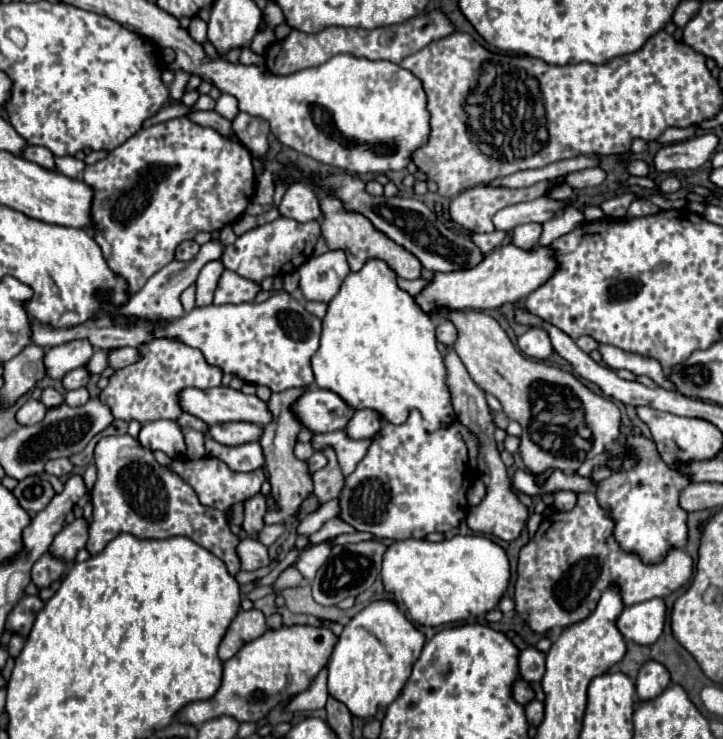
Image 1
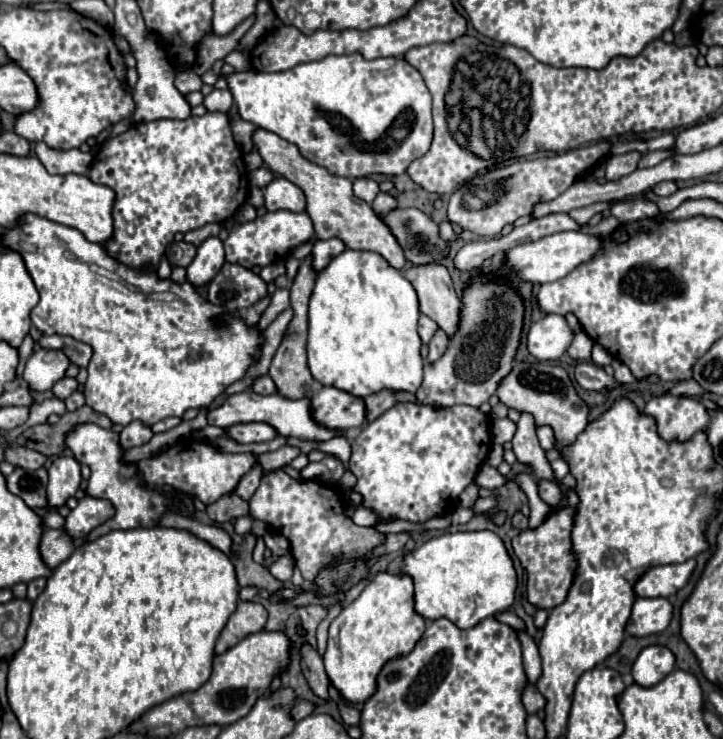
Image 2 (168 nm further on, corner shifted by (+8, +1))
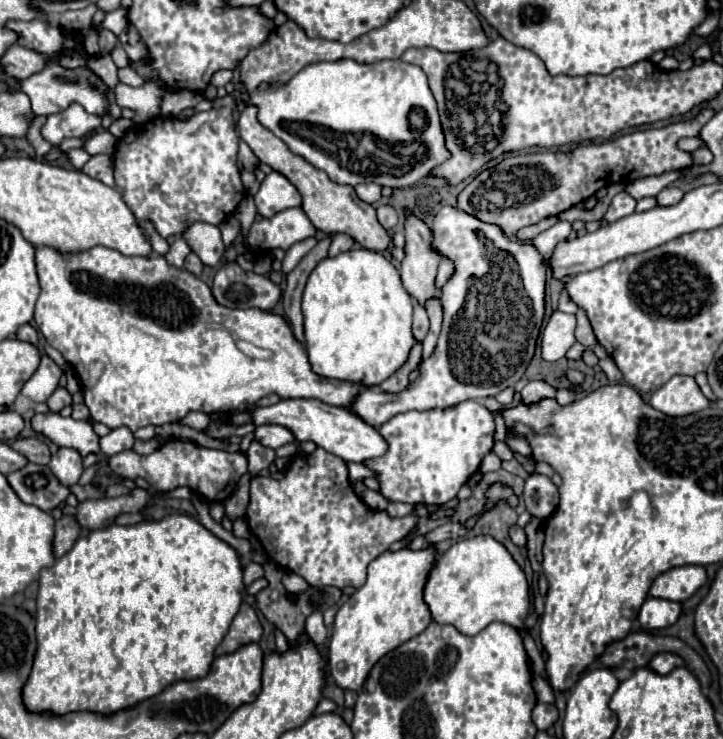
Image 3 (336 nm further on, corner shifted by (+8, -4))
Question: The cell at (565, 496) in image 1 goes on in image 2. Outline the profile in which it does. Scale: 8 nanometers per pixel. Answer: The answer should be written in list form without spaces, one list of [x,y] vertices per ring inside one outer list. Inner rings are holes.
[[[539,481],[539,495],[551,507],[557,507],[561,503],[561,489],[551,481]]]

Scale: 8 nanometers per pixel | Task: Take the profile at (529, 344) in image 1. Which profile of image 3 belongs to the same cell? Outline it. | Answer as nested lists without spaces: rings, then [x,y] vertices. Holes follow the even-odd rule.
[[[555,310],[549,324],[545,326],[543,340],[541,340],[543,358],[549,362],[563,358],[565,352],[575,344],[573,332],[575,332],[575,316]]]

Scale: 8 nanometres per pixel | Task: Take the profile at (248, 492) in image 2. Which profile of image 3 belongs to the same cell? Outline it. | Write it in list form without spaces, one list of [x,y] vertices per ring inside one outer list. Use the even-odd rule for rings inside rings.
[[[253,440],[249,450],[245,452],[245,456],[249,460],[249,472],[251,472],[251,476],[255,476],[259,470],[267,468],[275,460],[275,450],[259,444],[257,440]]]

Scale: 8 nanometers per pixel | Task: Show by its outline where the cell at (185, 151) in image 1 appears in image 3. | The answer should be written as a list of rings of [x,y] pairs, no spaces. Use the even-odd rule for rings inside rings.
[[[221,106],[221,108],[211,108],[207,112],[197,112],[193,114],[189,120],[179,120],[175,116],[157,116],[153,120],[149,120],[147,124],[137,124],[133,126],[133,130],[129,130],[123,138],[123,142],[117,144],[117,150],[115,150],[115,182],[117,182],[117,188],[121,190],[123,194],[123,200],[127,202],[127,206],[133,210],[133,214],[137,216],[139,222],[143,222],[145,218],[153,220],[157,232],[167,238],[171,234],[179,236],[193,220],[205,220],[209,224],[221,224],[223,220],[227,220],[233,210],[237,208],[237,204],[241,202],[243,198],[243,184],[241,184],[241,174],[239,174],[239,166],[237,166],[237,146],[239,146],[239,134],[235,132],[235,120],[233,120],[233,110],[227,108],[227,106]]]

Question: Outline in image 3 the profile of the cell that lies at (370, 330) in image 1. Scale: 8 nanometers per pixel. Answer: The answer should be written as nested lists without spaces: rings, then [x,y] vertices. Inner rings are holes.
[[[367,248],[341,252],[335,258],[323,258],[309,274],[303,292],[303,320],[305,320],[305,346],[309,342],[309,364],[315,374],[335,380],[363,382],[367,388],[381,384],[401,364],[405,364],[409,350],[417,342],[411,334],[413,304],[411,296],[401,284],[397,268],[381,254]]]

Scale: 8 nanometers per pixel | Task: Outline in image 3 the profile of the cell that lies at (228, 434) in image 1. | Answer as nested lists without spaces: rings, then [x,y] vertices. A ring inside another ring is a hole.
[[[267,424],[267,426],[259,426],[255,430],[255,440],[261,442],[263,446],[267,448],[279,448],[283,444],[289,444],[289,442],[295,442],[295,436],[291,430],[287,430],[285,426],[279,426],[279,424]]]

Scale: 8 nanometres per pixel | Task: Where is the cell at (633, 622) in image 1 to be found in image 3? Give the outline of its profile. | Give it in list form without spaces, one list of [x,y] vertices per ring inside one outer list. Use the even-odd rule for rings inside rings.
[[[647,598],[639,610],[639,622],[643,630],[659,630],[677,622],[681,614],[681,604],[661,598]]]

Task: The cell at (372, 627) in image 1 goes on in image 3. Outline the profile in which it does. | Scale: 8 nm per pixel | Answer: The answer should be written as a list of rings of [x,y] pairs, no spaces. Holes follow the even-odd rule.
[[[431,546],[421,550],[401,548],[395,552],[385,550],[369,564],[367,582],[339,608],[329,638],[329,670],[337,686],[361,690],[369,668],[385,652],[391,652],[397,644],[421,634],[429,626],[433,618],[423,600],[423,588],[435,558],[437,554]]]

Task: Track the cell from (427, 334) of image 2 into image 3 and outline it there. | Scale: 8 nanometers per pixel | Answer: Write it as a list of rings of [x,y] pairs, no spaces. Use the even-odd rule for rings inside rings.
[[[413,302],[415,304],[415,314],[413,314],[413,336],[417,342],[421,342],[429,330],[429,318],[427,318],[427,312],[425,308],[419,304],[419,302]]]

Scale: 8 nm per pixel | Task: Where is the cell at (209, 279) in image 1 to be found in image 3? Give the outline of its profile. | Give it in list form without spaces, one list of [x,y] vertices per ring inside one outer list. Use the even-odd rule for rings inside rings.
[[[193,222],[181,236],[205,266],[215,266],[225,254],[225,244],[217,226],[207,222]]]

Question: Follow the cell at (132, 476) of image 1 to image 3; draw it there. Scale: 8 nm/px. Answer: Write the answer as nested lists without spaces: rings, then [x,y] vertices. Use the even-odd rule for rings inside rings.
[[[47,412],[35,414],[31,418],[31,428],[57,446],[73,446],[81,452],[81,456],[87,456],[89,452],[99,452],[99,436],[93,432],[89,422]]]

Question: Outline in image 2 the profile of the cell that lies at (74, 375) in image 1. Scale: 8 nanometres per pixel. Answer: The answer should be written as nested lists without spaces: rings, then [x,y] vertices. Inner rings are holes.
[[[63,377],[61,381],[57,381],[53,385],[53,393],[59,399],[67,399],[75,389],[77,389],[77,379],[73,379],[73,377]]]

